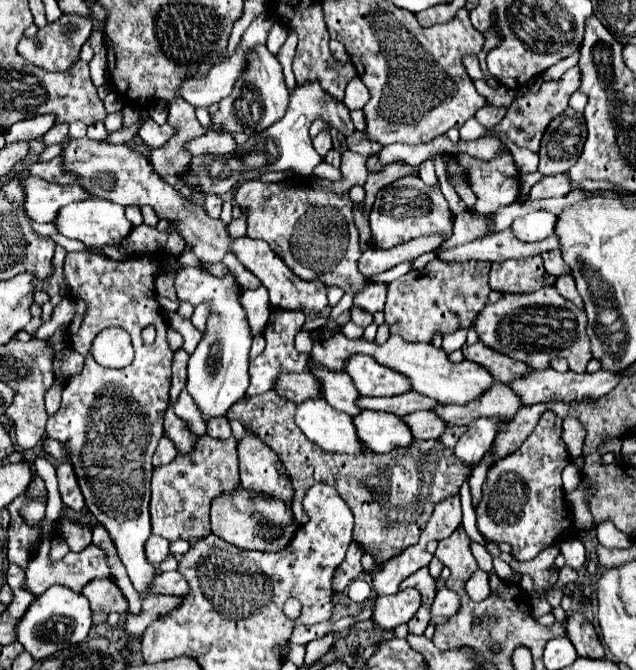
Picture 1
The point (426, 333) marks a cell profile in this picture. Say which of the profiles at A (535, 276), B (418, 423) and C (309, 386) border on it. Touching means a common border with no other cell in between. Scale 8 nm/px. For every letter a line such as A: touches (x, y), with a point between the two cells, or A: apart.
A: touches (488, 277)
B: apart
C: apart

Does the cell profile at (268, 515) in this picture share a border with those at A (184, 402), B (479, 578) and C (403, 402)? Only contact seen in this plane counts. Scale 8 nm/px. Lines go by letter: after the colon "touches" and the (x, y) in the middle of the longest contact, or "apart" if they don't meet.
A: apart
B: apart
C: apart

